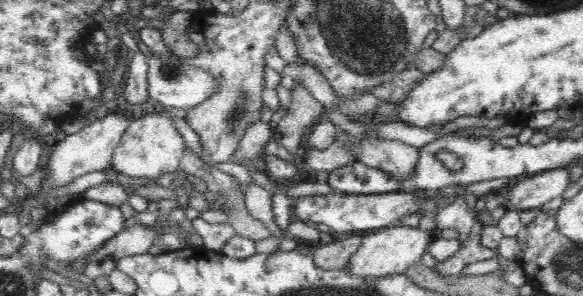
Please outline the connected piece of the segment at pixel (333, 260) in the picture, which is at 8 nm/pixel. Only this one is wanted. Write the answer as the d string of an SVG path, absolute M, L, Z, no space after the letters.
M350 236L339 242L326 240L321 247L314 250L315 264L327 270L345 267L359 249L361 241L361 236Z

